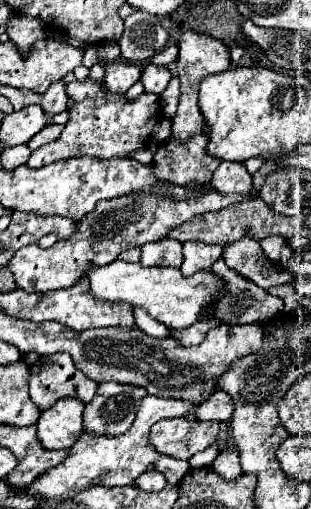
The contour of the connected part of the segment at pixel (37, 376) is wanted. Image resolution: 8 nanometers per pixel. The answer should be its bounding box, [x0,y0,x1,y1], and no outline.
[30,354,96,410]

